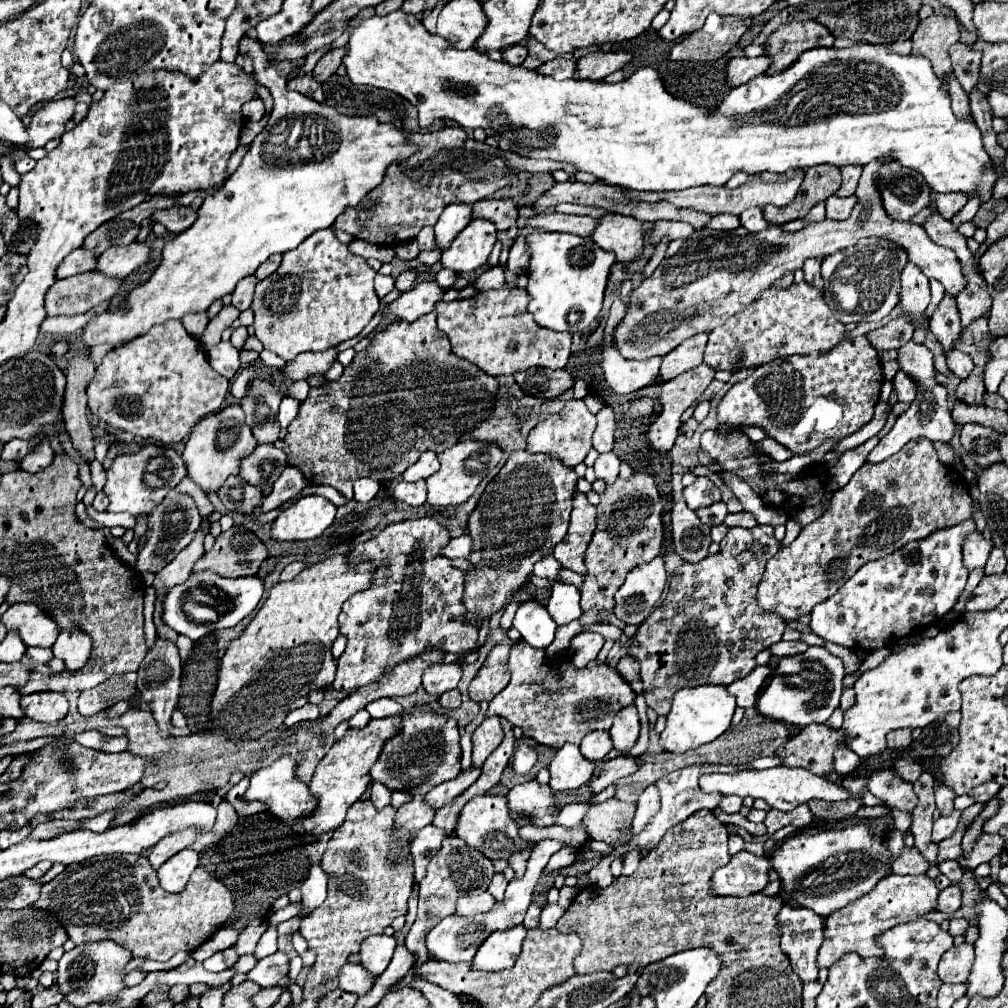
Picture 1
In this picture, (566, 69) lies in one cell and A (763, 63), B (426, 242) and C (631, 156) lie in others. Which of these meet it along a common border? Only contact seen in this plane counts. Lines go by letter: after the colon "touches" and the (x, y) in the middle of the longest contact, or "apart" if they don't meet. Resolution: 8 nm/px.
A: apart
B: apart
C: touches (553, 77)

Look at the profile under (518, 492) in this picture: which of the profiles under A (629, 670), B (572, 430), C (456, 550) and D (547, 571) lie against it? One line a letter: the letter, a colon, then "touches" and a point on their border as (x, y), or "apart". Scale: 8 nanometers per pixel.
A: apart
B: touches (550, 455)
C: touches (470, 543)
D: touches (540, 560)

